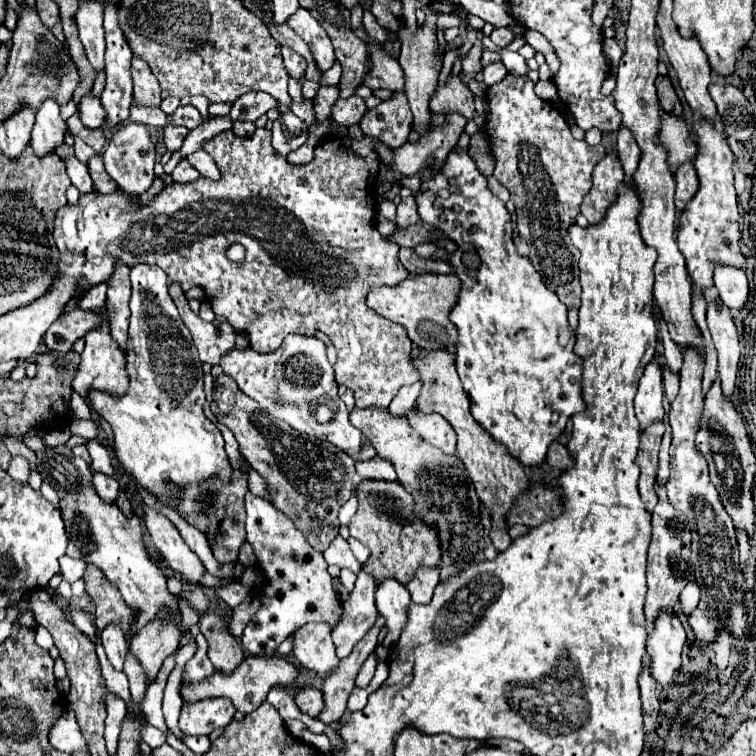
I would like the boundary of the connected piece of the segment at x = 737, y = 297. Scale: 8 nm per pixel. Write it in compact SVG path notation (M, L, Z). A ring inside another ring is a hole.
M731 267L715 269L715 287L719 289L721 301L729 309L743 309L749 301L749 281L745 271Z

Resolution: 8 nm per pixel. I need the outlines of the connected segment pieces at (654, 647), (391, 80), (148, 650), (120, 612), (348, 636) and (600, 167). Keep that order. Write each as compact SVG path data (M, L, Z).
M661 613L655 629L647 637L647 653L651 655L651 673L661 689L671 687L681 669L681 651L685 645L685 629L677 615Z
M363 28L355 29L355 34L361 37L369 49L371 49L371 59L373 59L373 69L371 73L365 77L365 85L371 89L389 89L389 91L397 91L397 89L405 89L405 73L401 69L401 65L397 63L397 59L389 57L385 51L375 49Z
M161 613L129 641L129 653L145 667L147 681L155 681L163 661L179 647L179 637L181 631L177 629L177 623Z
M87 565L85 571L85 585L87 593L93 597L97 611L95 611L95 627L103 629L109 623L117 623L123 627L123 633L129 633L129 625L135 621L135 613L131 607L125 605L119 589L115 585L109 585L109 581L103 579L103 573Z
M359 573L355 581L355 589L351 591L349 599L343 603L343 615L339 625L333 629L333 643L337 649L337 657L347 657L357 641L361 641L367 631L375 625L379 613L375 607L375 593L377 585L371 575Z
M609 151L593 169L593 185L589 189L589 193L585 195L583 203L581 203L581 215L587 217L589 223L599 223L607 211L607 207L613 203L613 197L617 195L617 187L623 179L623 165L621 165L621 159L619 159L619 153L617 151Z

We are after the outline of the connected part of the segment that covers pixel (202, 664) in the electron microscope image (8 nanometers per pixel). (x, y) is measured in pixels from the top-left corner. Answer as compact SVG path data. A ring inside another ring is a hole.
M203 635L197 637L197 653L187 661L185 669L183 669L183 683L185 685L191 685L191 683L197 683L197 681L203 681L205 677L213 675L215 669L209 661L209 655L207 655L207 641Z

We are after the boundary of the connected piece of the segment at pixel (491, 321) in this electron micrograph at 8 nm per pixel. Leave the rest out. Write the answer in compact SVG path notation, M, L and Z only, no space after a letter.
M453 149L445 165L435 171L435 177L421 183L421 191L415 199L421 219L459 245L459 251L451 255L449 261L455 267L455 275L463 281L463 289L449 319L459 327L455 365L463 389L471 399L471 415L495 441L503 443L523 467L543 465L549 445L565 431L569 417L585 409L585 401L581 399L581 359L573 353L573 343L565 347L559 345L559 329L569 327L567 307L545 287L535 267L517 255L505 203L489 191L487 179L475 167L467 149Z

